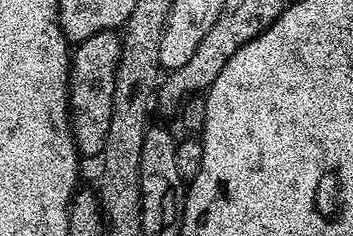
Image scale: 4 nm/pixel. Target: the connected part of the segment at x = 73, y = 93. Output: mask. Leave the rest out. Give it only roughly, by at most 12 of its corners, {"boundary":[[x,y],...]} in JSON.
{"boundary":[[103,30],[70,54],[70,129],[99,155],[122,38]]}

